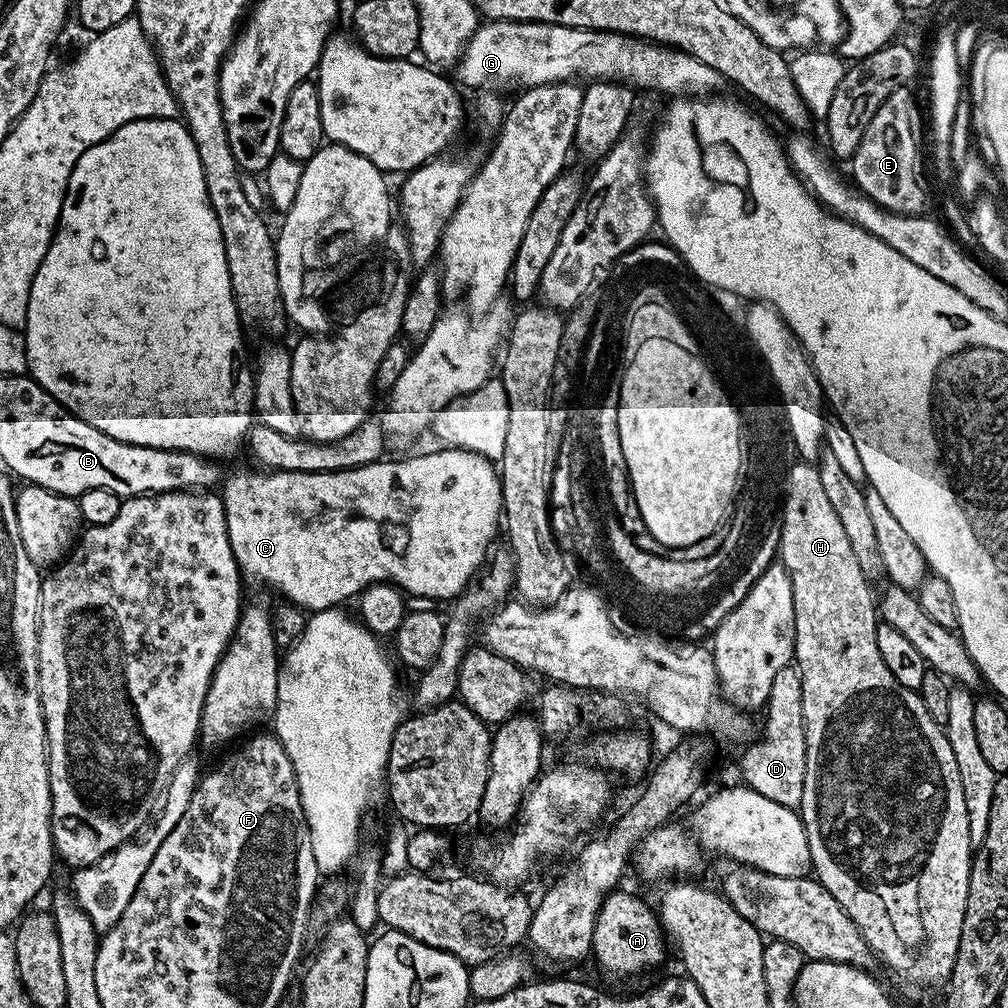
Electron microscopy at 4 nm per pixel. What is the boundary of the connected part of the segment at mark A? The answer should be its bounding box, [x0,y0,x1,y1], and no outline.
[592,889,668,978]

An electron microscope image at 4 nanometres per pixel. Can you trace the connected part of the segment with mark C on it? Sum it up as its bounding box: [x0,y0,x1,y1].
[222,448,502,613]

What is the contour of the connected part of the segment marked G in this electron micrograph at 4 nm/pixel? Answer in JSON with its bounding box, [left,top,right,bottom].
[455,20,722,94]

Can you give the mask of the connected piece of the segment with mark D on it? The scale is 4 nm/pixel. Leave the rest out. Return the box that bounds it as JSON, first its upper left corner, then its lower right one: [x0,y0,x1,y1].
[738,665,806,809]

